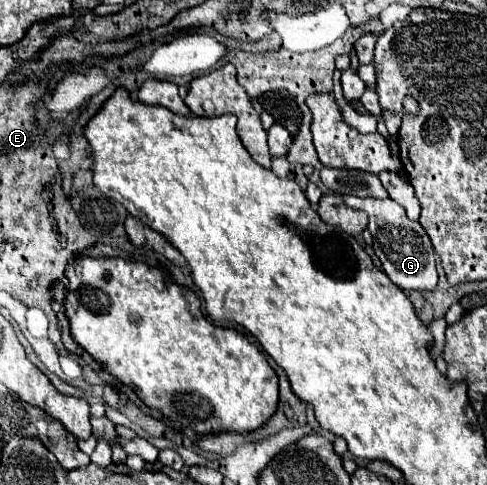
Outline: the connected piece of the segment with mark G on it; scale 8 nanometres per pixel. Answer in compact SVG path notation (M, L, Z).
M346 196L344 202L350 208L364 210L370 218L368 230L374 238L374 252L382 262L384 272L388 278L404 288L404 290L434 290L438 284L438 272L436 272L436 258L434 248L430 244L430 238L426 230L418 224L408 220L404 208L400 208L394 200L378 200L378 198L358 198L358 196Z

